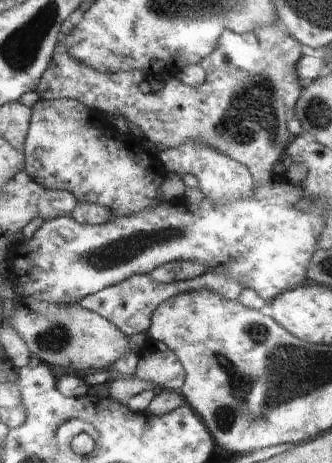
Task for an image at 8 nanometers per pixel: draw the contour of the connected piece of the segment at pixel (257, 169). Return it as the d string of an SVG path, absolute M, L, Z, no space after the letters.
M277 25L257 28L242 35L225 28L219 45L200 62L205 70L201 87L194 88L173 78L165 81L159 91L144 93L138 87L141 80L138 71L108 74L88 68L68 54L63 42L58 42L48 68L38 81L36 92L40 98L46 100L74 99L88 108L104 112L107 116L124 117L132 131L142 136L157 151L171 149L186 141L199 141L243 164L251 172L256 186L261 187L276 177L274 167L286 155L292 137L303 134L301 124L294 115L295 102L299 99L304 85L296 74L296 63L301 56L301 44L280 31Z

